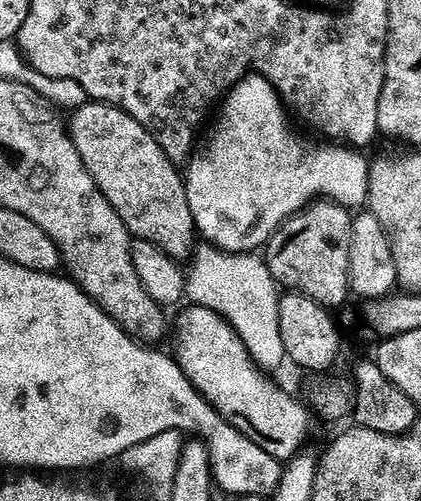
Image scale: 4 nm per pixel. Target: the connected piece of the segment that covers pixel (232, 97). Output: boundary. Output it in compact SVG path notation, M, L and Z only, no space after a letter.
M257 73L247 75L221 104L222 116L218 119L218 128L215 129L206 152L203 155L195 154L189 160L190 173L186 173L184 179L194 225L197 234L201 238L203 235L206 238L203 240L219 251L228 251L232 255L257 252L257 247L258 250L265 248L274 232L311 201L321 197L350 209L354 203L354 187L367 186L368 159L362 156L365 154L352 154L336 147L305 147L290 132L278 107L280 108L280 96L265 77Z

